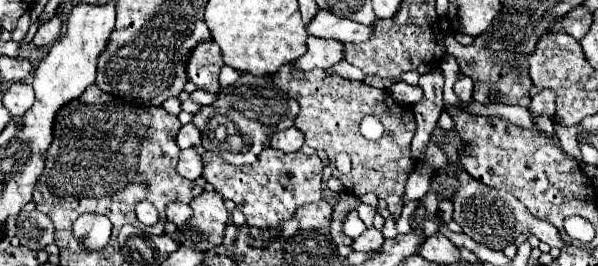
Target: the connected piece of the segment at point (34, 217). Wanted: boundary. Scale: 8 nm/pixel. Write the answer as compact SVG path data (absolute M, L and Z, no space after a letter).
M23 210L17 218L17 238L21 240L21 246L27 246L31 250L43 250L47 244L53 244L51 218L39 210Z

